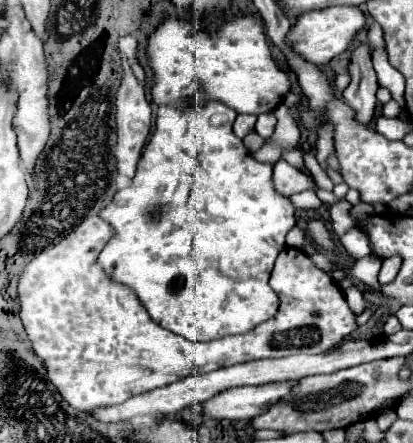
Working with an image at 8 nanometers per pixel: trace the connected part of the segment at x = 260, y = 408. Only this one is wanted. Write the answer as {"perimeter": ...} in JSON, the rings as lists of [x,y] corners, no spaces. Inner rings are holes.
{"perimeter":[[[294,381],[268,383],[268,385],[258,385],[258,387],[232,387],[204,401],[200,405],[200,411],[202,411],[202,417],[208,417],[208,419],[230,419],[230,421],[244,419],[248,421],[268,411],[272,403],[286,397],[292,385]]]}

